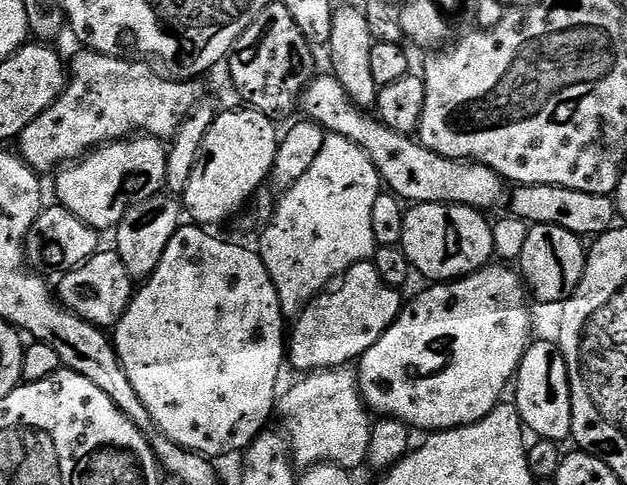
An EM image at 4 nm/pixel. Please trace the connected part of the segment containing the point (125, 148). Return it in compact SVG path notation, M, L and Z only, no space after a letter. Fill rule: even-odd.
M131 136L107 142L91 150L85 158L57 171L54 186L58 189L57 205L80 216L84 224L99 232L113 231L130 206L163 193L166 184L167 147L157 138Z

